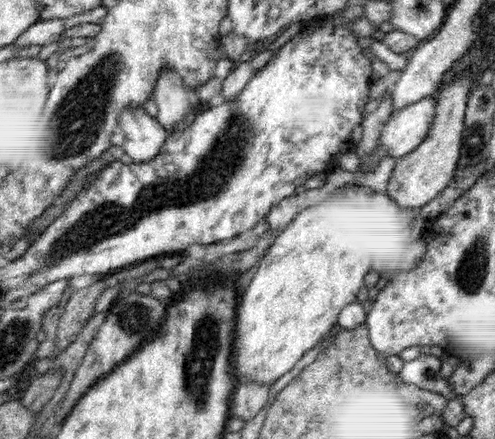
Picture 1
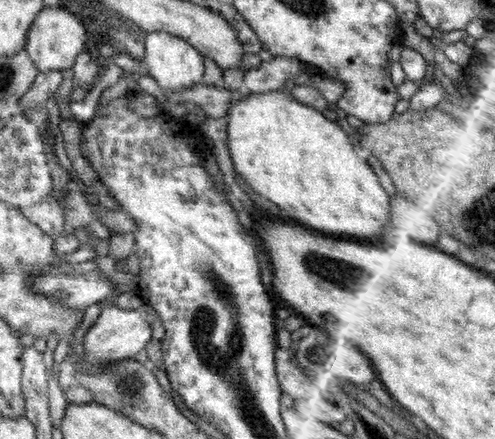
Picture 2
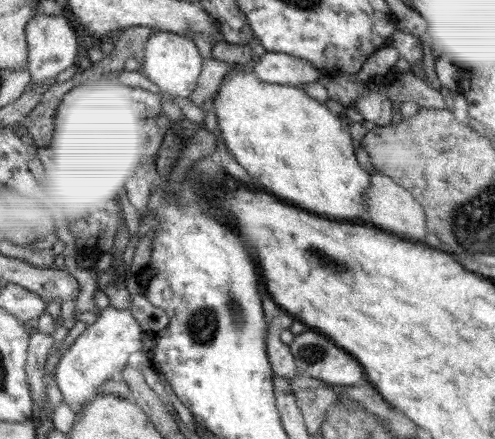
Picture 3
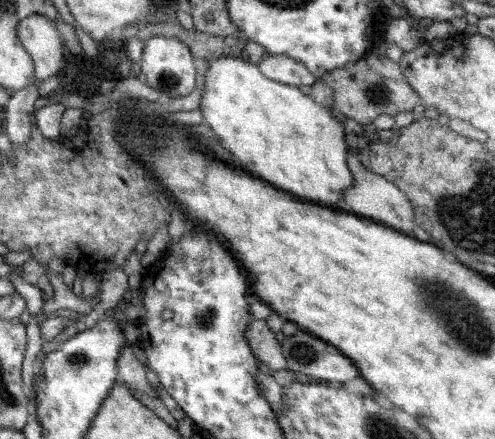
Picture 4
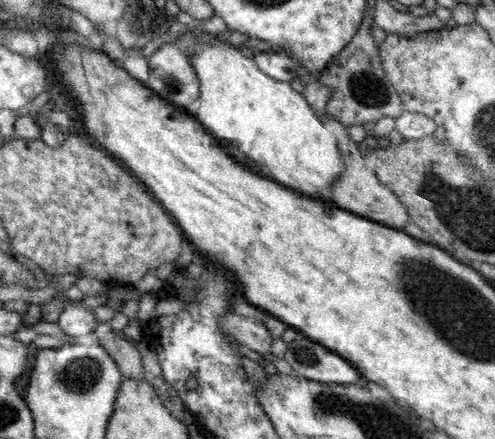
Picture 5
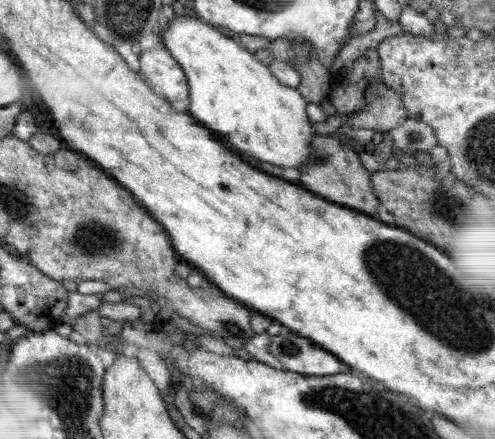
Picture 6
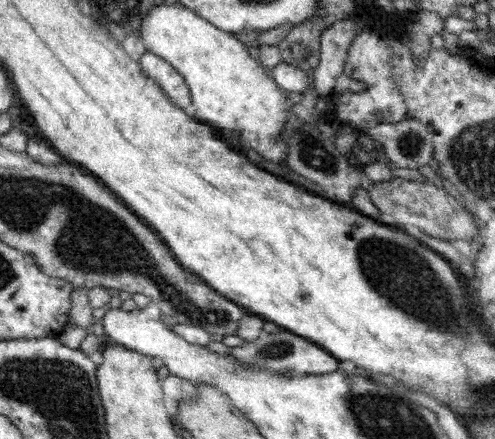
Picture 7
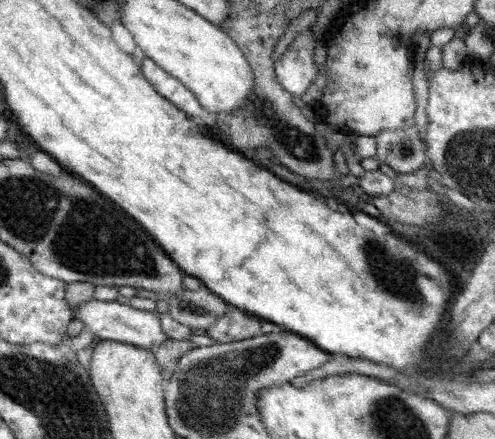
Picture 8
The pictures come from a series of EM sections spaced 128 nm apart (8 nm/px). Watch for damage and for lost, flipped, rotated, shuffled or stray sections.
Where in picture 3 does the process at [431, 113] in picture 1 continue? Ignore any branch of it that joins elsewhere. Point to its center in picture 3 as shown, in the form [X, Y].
[173, 63]

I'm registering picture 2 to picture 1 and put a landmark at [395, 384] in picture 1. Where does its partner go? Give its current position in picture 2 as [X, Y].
[427, 99]

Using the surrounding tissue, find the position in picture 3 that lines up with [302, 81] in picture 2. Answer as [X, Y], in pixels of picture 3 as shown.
[304, 76]

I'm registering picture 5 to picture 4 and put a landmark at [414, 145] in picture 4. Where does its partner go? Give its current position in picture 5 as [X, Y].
[406, 140]

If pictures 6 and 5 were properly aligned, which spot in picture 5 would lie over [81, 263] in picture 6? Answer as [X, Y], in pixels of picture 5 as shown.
[89, 268]

